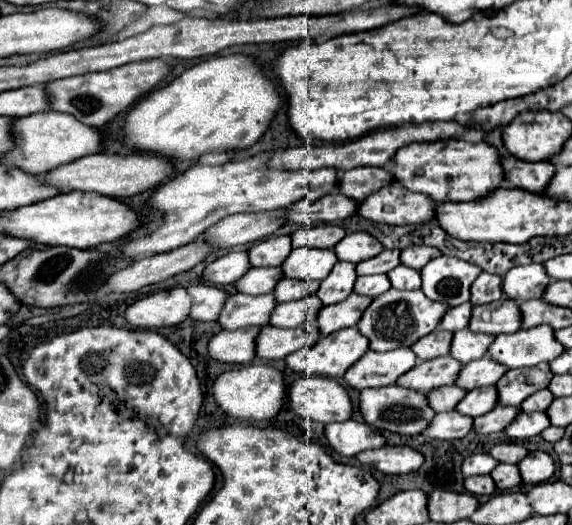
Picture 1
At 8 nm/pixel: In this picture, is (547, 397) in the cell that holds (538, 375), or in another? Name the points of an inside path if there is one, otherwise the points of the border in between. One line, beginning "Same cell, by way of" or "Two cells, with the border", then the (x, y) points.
Two cells, with the border (520, 407), (521, 402), (523, 402), (523, 400), (529, 399), (529, 396), (532, 396), (533, 394), (535, 394), (535, 392), (547, 389)

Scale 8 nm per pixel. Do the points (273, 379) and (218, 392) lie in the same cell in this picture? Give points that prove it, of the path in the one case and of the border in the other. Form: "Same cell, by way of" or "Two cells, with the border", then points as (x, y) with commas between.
Same cell, by way of (262, 369), (245, 380)

